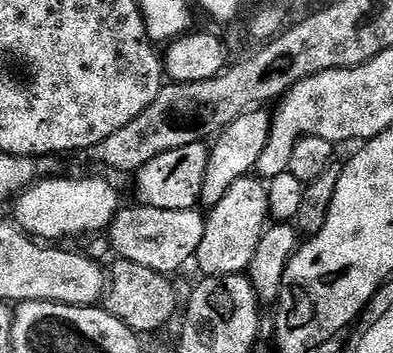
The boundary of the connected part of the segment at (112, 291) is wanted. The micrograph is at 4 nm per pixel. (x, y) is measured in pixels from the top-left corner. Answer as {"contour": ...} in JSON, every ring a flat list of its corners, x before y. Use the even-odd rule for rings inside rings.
{"contour":[[117,260,113,267,107,270,107,293,103,298,104,309,114,314,119,321,127,324,127,328,131,328,133,333,138,336,144,334,153,334,156,330,161,330,173,318,173,313,178,313,179,302,177,306,177,298,173,292,172,286,169,284,170,279,166,275,160,274,159,271,152,271,151,268,143,268,140,264,131,263,124,260]]}

